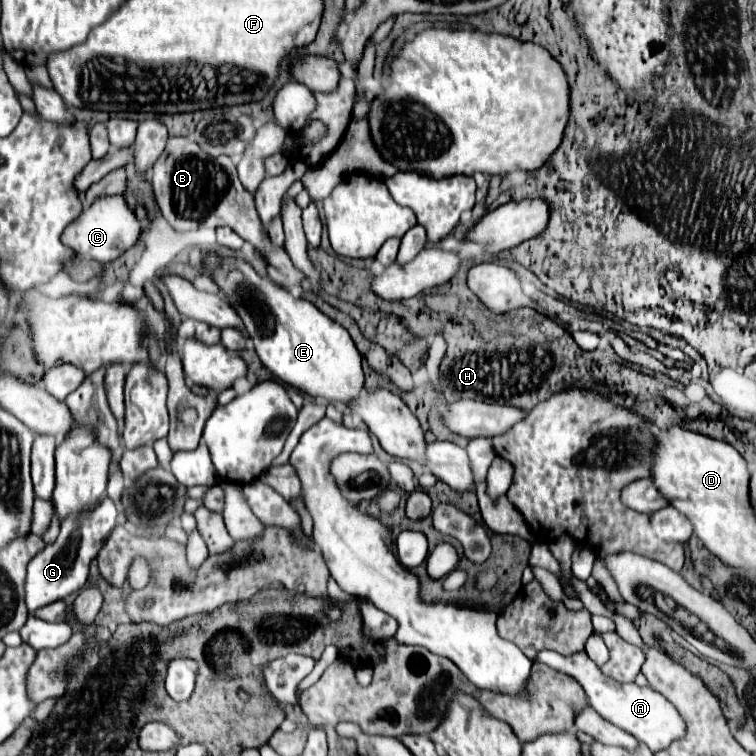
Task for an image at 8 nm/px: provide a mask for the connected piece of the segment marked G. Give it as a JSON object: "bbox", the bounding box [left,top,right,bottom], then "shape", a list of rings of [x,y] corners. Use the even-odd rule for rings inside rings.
{"bbox":[25,495,117,613],"shape":[[[103,495],[101,503],[97,503],[93,511],[85,511],[85,515],[71,515],[69,519],[65,519],[65,523],[61,523],[61,531],[57,539],[45,545],[43,551],[39,551],[33,557],[33,561],[29,561],[27,585],[25,585],[29,613],[33,613],[39,607],[45,607],[47,603],[61,601],[77,593],[85,585],[89,563],[93,561],[93,557],[99,553],[105,539],[113,531],[115,517],[117,517],[117,509],[115,509],[113,499]]]}

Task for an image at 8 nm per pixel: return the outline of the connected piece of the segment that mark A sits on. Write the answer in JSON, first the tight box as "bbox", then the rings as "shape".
{"bbox":[545,651,685,753],"shape":[[[545,651],[545,665],[575,677],[583,685],[591,707],[601,717],[607,719],[609,723],[617,725],[619,729],[631,733],[635,739],[645,743],[653,753],[669,747],[669,743],[673,743],[673,741],[681,739],[681,735],[685,735],[685,721],[681,719],[681,715],[673,707],[673,703],[669,703],[661,693],[653,691],[651,687],[637,687],[635,683],[617,683],[615,679],[609,679],[589,659],[589,655],[585,651],[579,651],[569,657],[563,657],[553,651]]]}

